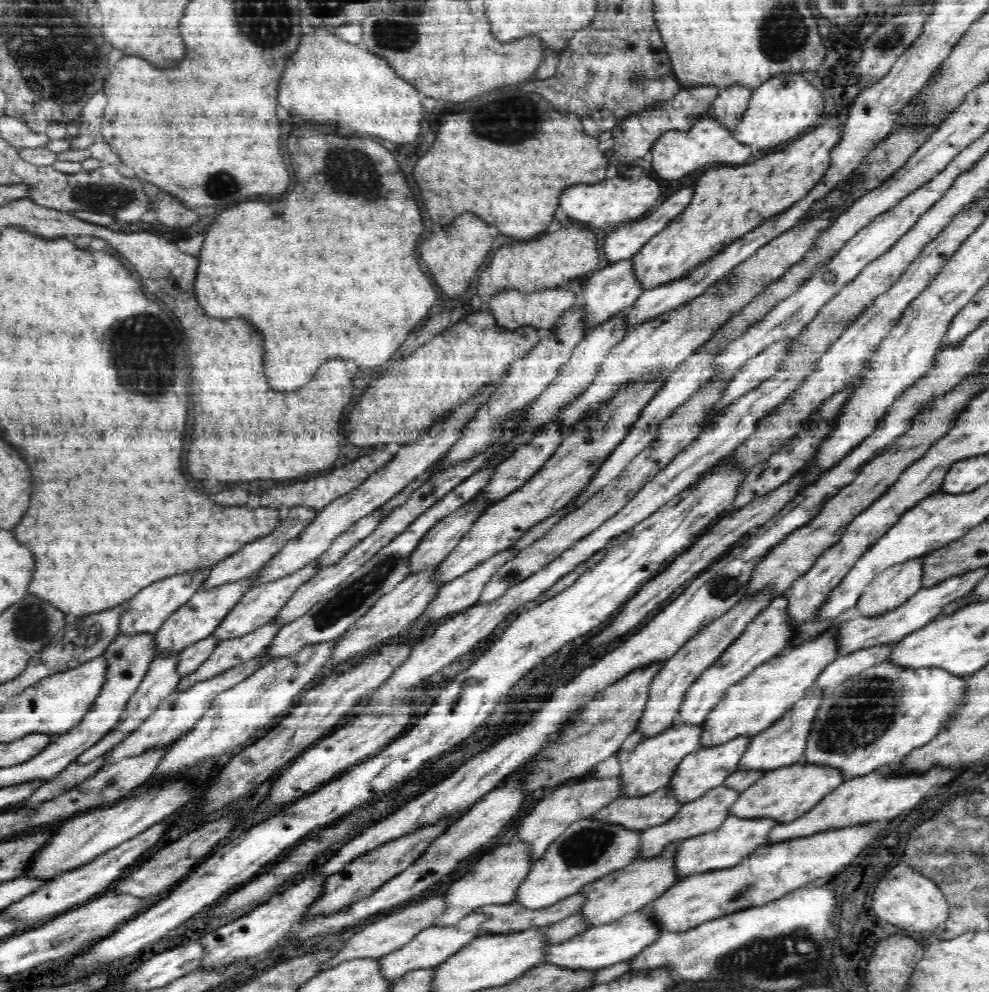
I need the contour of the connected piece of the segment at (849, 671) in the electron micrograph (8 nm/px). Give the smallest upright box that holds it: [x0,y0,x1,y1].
[814,644,893,691]

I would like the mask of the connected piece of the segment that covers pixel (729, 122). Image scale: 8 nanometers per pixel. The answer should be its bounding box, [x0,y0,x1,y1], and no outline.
[710,85,751,131]

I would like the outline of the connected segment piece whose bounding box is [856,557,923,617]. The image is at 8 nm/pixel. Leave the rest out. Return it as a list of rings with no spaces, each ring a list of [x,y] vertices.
[[[920,557],[886,568],[865,588],[856,608],[866,617],[896,609],[923,587],[922,575]]]

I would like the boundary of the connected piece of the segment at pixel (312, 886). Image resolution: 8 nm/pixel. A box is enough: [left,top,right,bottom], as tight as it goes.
[200,872,326,969]

